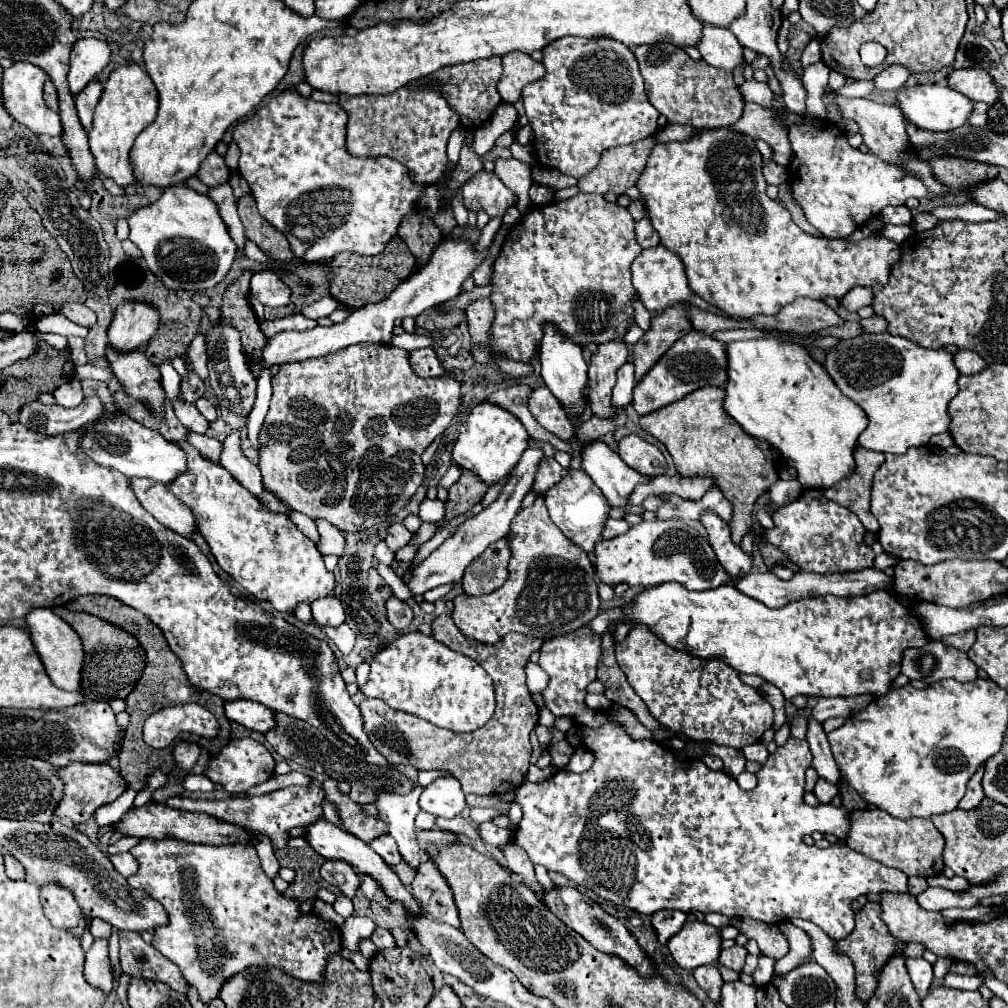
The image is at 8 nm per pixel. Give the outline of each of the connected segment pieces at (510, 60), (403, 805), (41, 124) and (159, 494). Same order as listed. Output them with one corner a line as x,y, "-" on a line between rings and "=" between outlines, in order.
509,52
503,56
503,74
497,82
497,92
503,102
515,104
521,98
521,88
539,80
545,74
541,62
521,52
=
415,786
409,794
389,794
385,790
379,790
375,794
375,806
379,810
379,814
383,816
383,820
387,822
387,830
389,834
397,840
399,844
399,852
401,856
413,866
417,868
421,858
419,858
419,848
415,842
415,816
419,814
419,794
421,794
421,786
=
15,62
11,68
3,70
3,106
9,112
9,116
27,126
31,132
35,134
45,134
45,136
61,136
61,122
59,122
59,114
55,110
51,110
45,100
43,100
43,82
47,80
47,74
29,64
29,62
=
131,478
129,480
133,494
141,502
141,506
163,526
175,530
177,534
183,534
189,538
189,534
195,530
195,518
189,514
187,506
181,506
177,498
169,492
169,488
161,482
153,482
147,478

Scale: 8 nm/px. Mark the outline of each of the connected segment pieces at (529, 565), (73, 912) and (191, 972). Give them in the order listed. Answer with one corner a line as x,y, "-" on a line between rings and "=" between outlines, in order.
543,498
523,508
511,522
511,562
505,584
487,596
459,594
453,598
453,620
467,636
483,644
495,644
509,632
535,638
555,638
589,624
599,614
595,570
587,554
569,542
553,526
=
49,882
47,886
41,886
41,904
47,920
57,928
71,930
79,924
83,916
75,896
57,882
=
141,840
129,852
139,862
137,874
127,878
129,886
145,890
151,898
159,900
169,914
169,926
154,930
152,945
181,968
185,980
189,986
197,988
203,1002
217,998
225,978
253,964
281,968
289,976
305,982
321,982
327,958
341,950
339,928
317,918
315,914
301,916
299,902
287,900
275,890
273,880
263,872
257,852
251,844
207,846
181,840

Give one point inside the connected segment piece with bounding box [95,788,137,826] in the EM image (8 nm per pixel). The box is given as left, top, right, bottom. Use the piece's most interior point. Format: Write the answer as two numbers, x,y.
107,814

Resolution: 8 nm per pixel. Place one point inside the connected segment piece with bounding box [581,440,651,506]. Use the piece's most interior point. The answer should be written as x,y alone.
607,470

